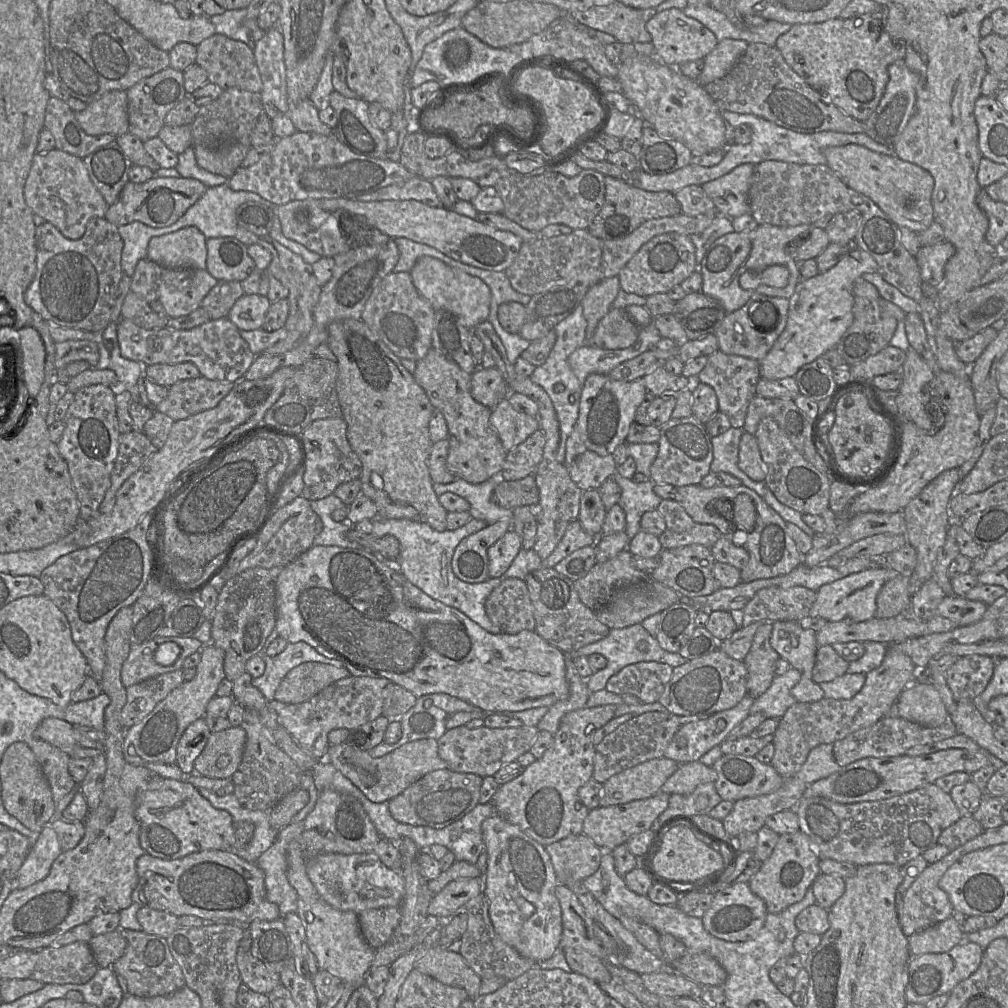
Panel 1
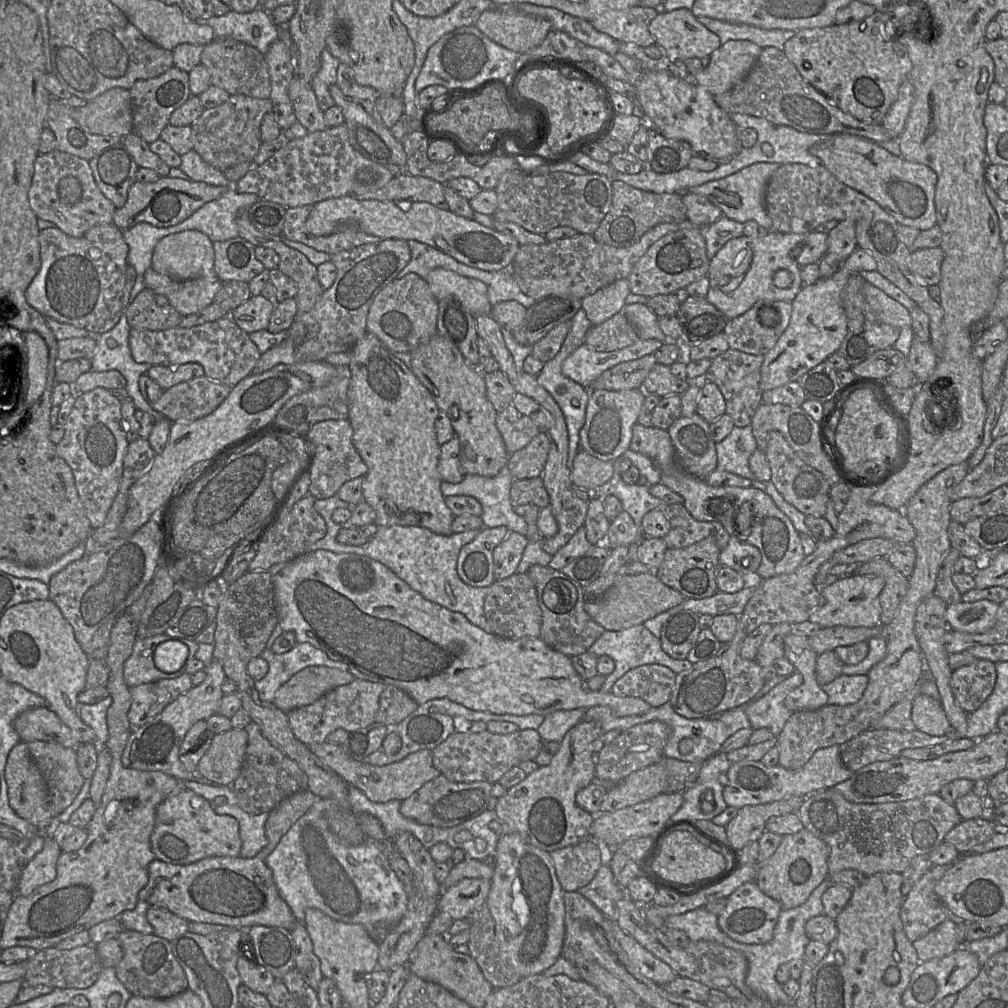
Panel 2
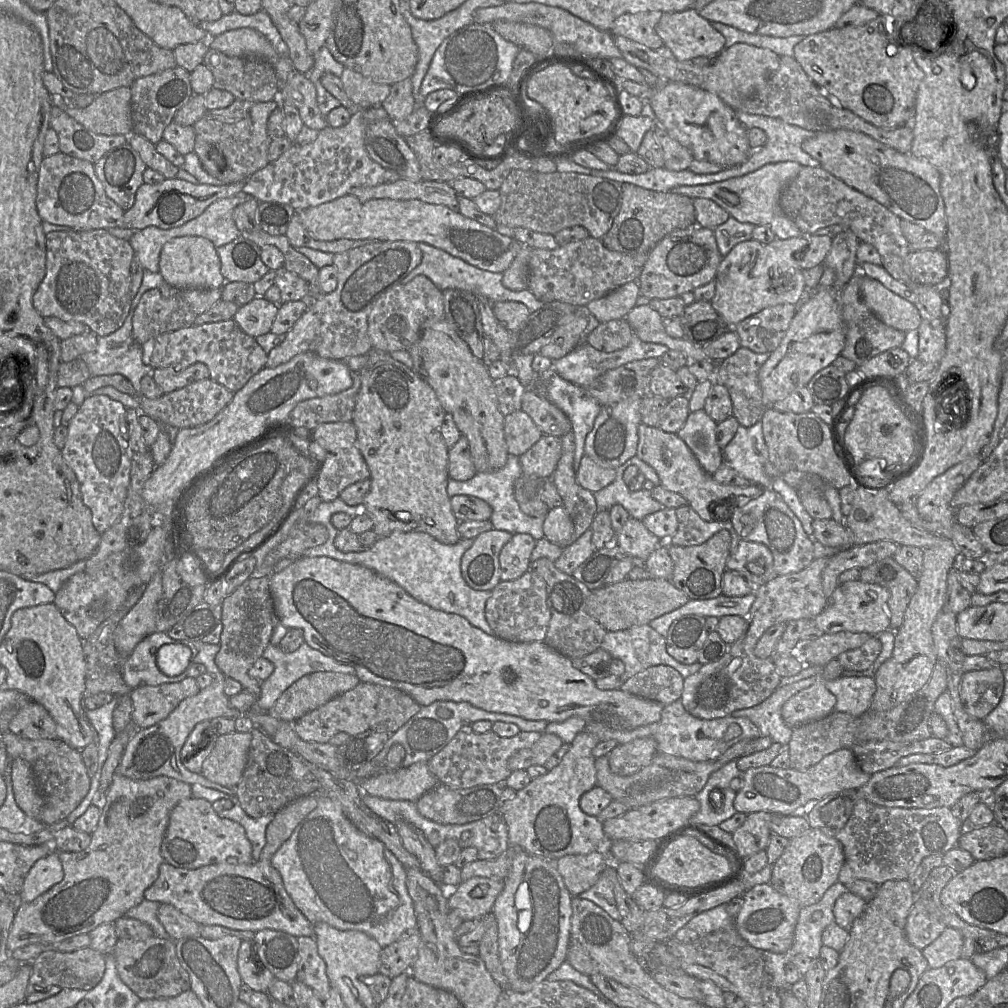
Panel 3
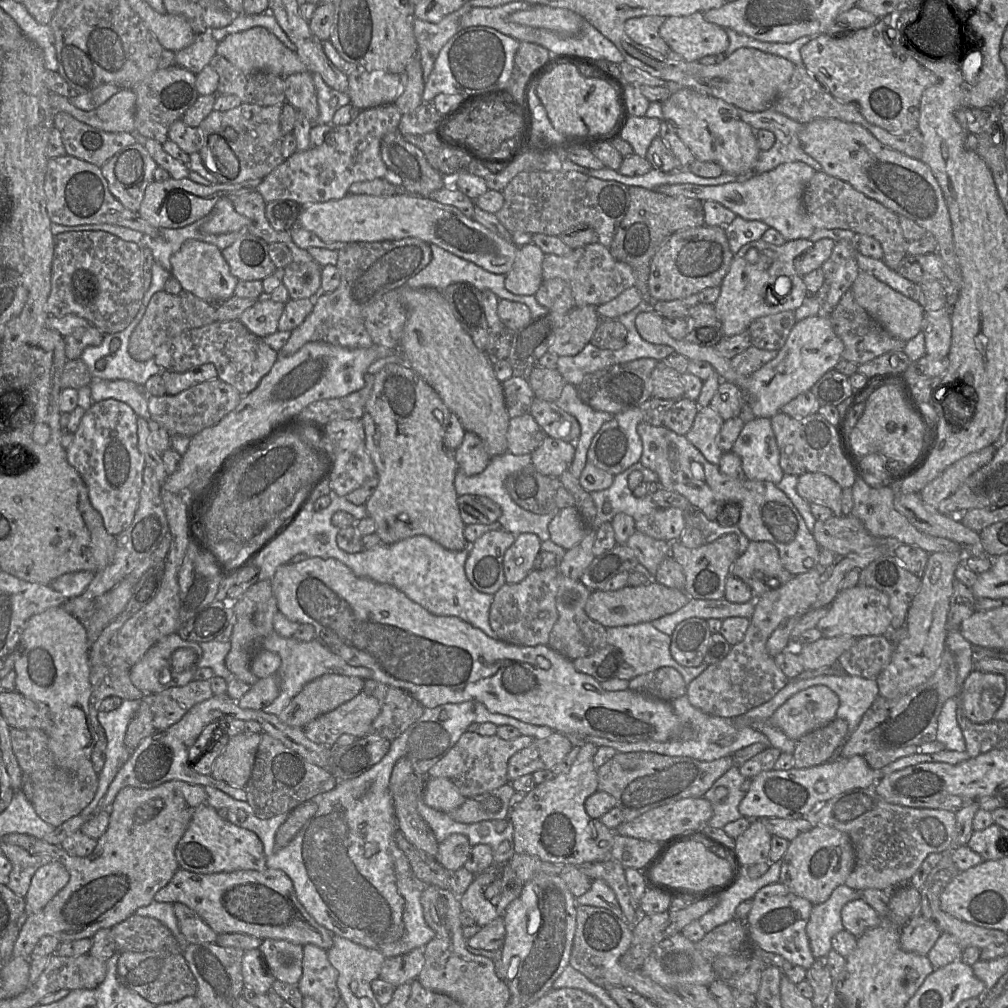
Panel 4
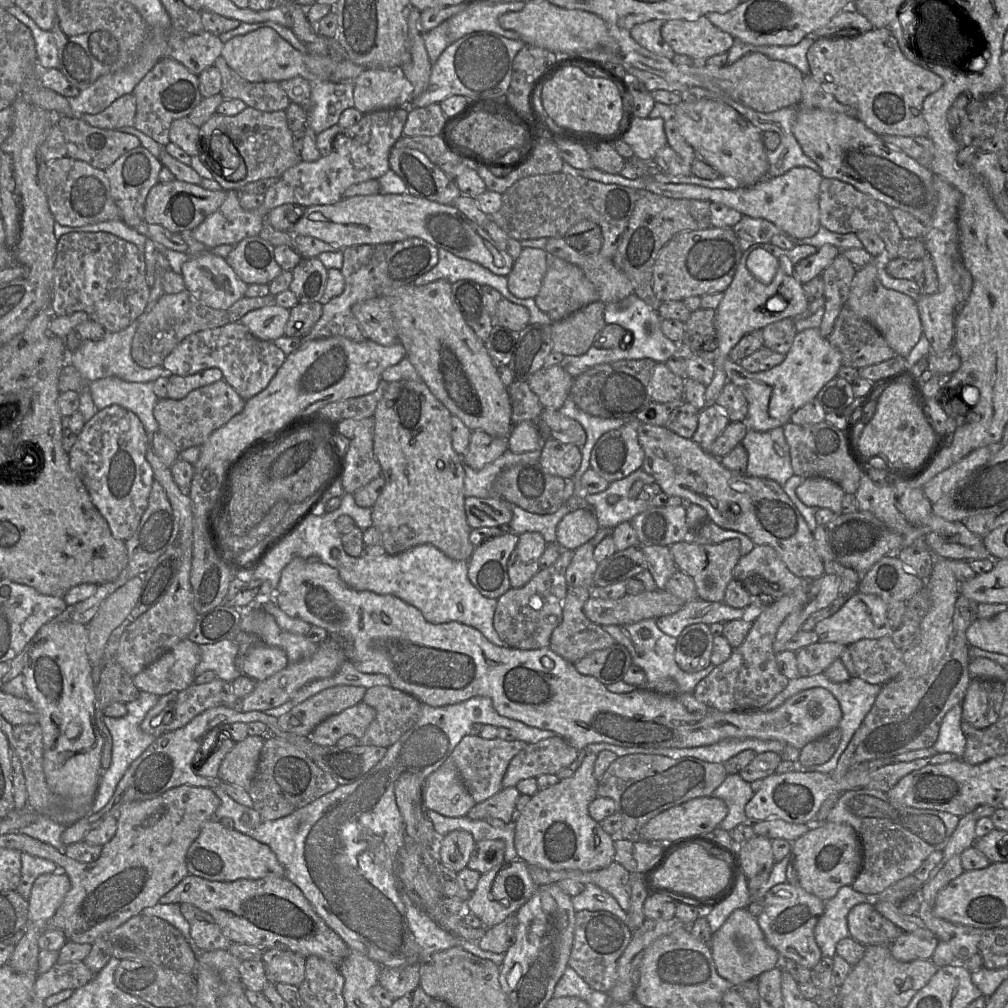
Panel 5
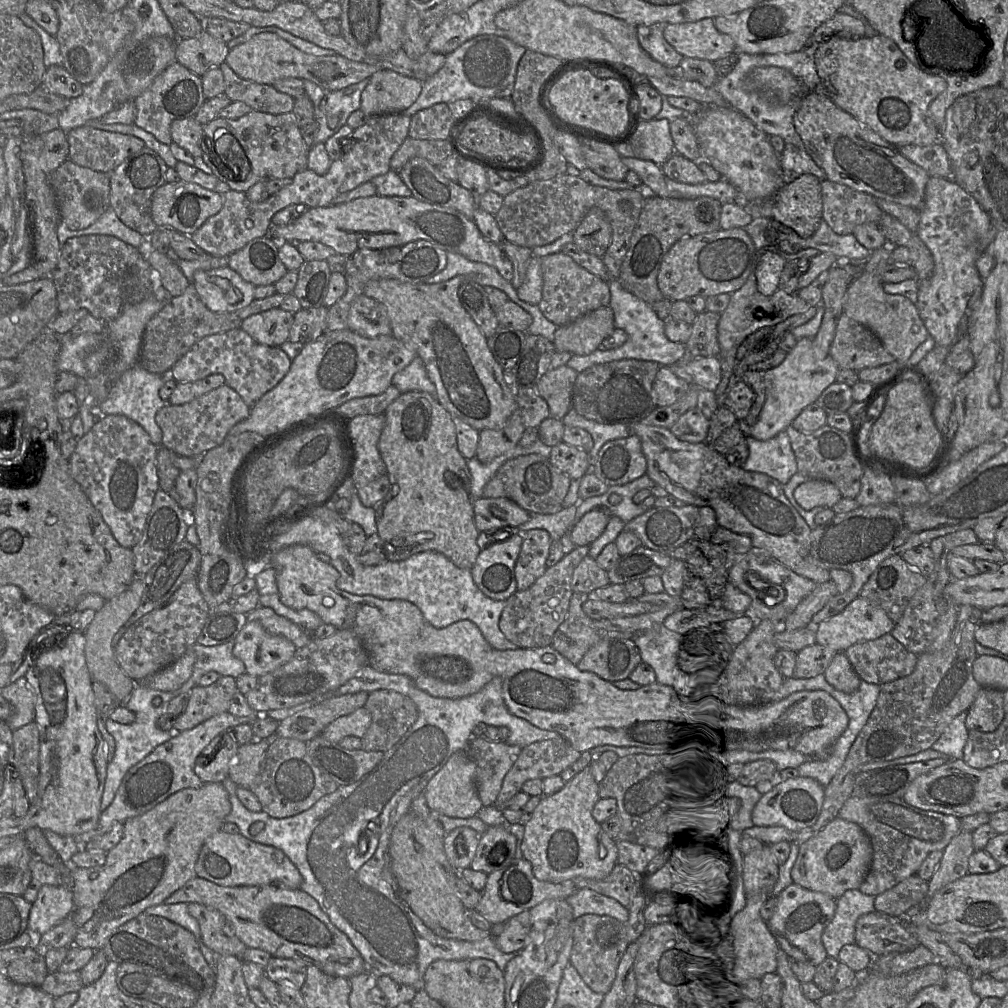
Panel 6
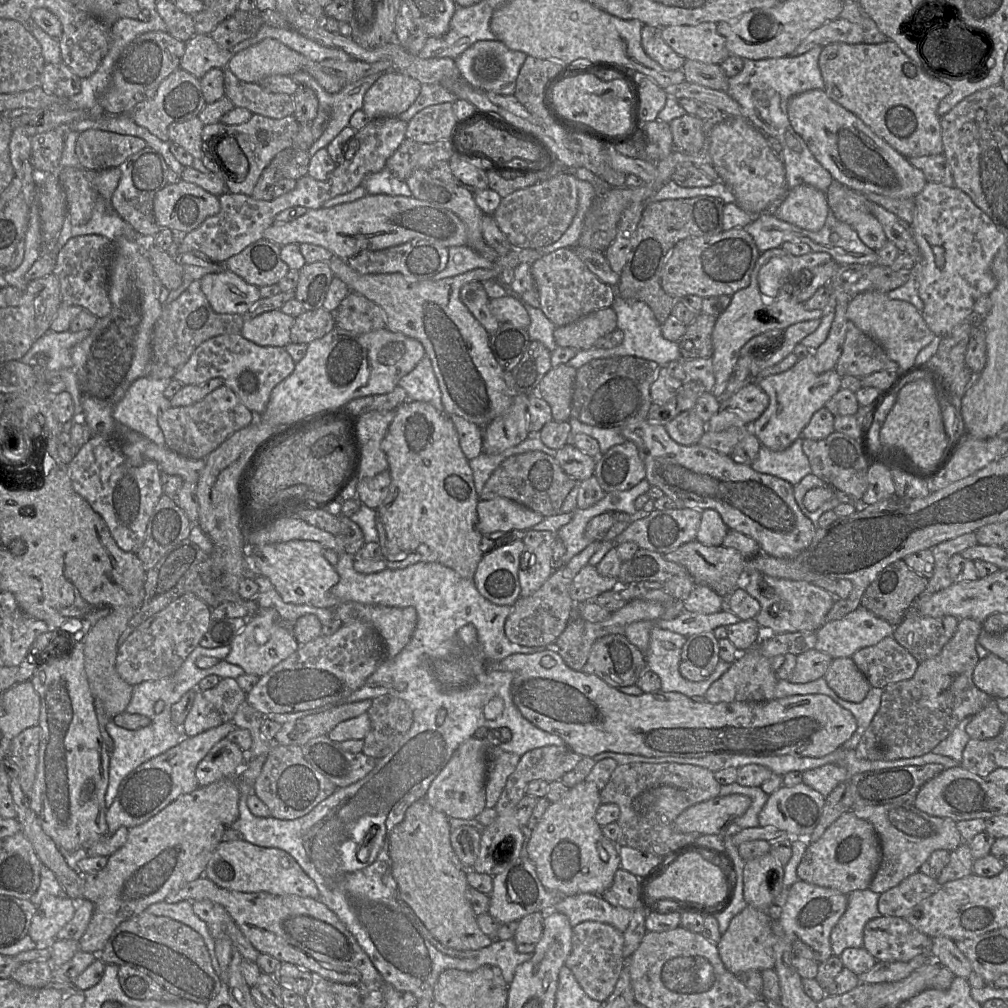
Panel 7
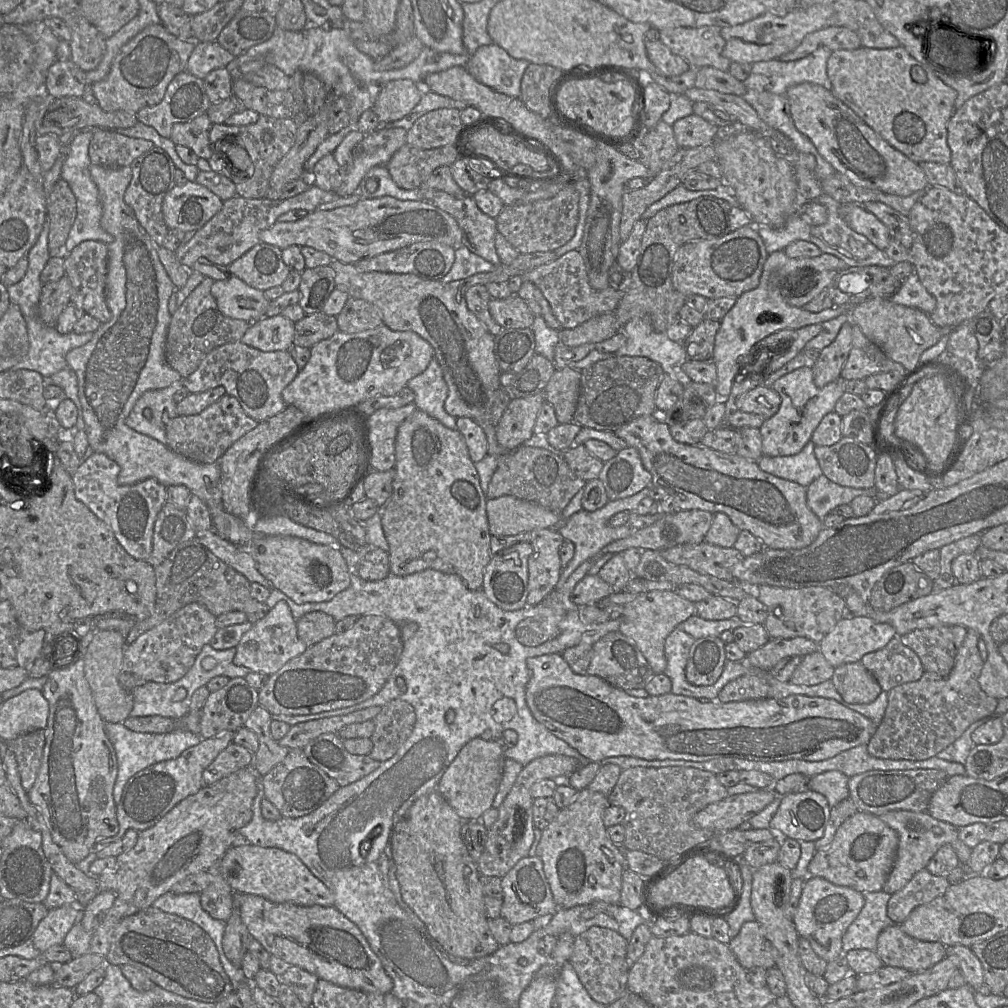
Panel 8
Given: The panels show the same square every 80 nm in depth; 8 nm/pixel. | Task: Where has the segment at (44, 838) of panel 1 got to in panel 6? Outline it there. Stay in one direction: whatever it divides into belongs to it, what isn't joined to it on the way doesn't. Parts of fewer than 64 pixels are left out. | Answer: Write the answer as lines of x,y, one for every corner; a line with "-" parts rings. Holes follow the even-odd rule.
43,885
32,903
28,920
30,932
42,935
71,917
73,893
63,886

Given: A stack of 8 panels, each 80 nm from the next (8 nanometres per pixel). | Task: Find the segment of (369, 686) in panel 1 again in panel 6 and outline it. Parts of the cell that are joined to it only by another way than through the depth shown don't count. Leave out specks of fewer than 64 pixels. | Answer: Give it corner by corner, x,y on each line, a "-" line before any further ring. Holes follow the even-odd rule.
364,706
351,714
335,719
324,728
320,735
332,743
338,743
347,736
355,736
361,739
370,724
370,712

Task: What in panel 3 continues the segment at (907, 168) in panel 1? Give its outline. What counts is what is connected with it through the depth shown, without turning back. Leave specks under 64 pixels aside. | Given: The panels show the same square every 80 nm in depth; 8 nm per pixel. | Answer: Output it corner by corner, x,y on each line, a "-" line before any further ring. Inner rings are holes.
837,129
817,132
805,139
802,149
820,163
820,166
842,180
851,188
876,200
900,219
910,221
932,232
942,240
942,249
947,232
945,206
940,193
940,177
937,169
925,158
914,156
911,152
901,153
874,138
857,131

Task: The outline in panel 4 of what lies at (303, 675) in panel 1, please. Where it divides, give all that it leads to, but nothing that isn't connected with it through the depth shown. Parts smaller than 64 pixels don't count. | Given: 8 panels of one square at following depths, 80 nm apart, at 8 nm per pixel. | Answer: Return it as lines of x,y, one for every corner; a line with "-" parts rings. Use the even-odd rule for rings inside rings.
325,674
307,683
277,715
283,723
303,728
318,716
351,700
364,687
359,677

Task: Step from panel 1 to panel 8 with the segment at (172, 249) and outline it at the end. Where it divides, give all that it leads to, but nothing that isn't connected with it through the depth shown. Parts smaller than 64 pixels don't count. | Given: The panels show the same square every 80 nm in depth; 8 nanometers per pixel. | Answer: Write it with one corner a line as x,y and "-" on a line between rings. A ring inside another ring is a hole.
234,275
226,280
214,281
211,294
222,314
247,322
255,322
266,316
270,302
264,291
250,287

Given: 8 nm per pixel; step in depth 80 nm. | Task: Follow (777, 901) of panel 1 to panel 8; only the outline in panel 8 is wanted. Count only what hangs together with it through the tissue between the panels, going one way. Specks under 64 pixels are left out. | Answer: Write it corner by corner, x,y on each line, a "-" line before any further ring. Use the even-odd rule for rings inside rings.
857,811
839,826
827,847
815,852
808,871
812,877
821,877
835,885
849,887
861,893
879,892
893,868
898,844
897,832
879,817

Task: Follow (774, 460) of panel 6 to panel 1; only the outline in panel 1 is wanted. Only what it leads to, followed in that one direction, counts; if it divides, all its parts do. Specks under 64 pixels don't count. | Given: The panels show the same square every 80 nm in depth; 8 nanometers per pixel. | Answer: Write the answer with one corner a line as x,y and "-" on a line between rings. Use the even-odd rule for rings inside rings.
730,427
726,432
711,438
713,460
711,472
725,472
741,480
742,485
752,489
764,498
766,484
764,481
753,481
738,467
738,452
743,428

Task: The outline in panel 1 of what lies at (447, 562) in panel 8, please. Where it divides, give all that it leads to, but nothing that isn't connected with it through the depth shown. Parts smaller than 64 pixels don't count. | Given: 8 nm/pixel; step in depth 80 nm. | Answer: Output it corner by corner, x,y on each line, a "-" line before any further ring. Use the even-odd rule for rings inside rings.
346,319
331,323
326,344
335,355
338,366
336,389
342,418
347,424
347,440
362,463
359,477
361,494
375,503
380,518
420,521
437,531
445,531
448,511
439,502
428,468
433,445
429,421
435,408
426,392
417,384
413,374
403,367
400,359
362,320

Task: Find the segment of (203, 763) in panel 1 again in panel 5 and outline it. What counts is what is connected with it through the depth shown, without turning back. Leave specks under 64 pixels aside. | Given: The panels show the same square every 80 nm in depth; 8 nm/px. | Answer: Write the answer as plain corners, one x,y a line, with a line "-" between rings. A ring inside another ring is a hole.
248,735
235,743
220,764
218,778
247,790
257,772
264,741
262,736

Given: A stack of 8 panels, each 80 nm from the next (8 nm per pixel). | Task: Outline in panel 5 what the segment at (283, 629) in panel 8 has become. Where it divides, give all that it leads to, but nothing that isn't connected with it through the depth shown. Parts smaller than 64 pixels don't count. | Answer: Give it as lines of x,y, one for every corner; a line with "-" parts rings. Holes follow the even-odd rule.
242,632
236,637
243,657
242,674
255,682
263,681
288,665
286,652
275,646
261,642
256,635

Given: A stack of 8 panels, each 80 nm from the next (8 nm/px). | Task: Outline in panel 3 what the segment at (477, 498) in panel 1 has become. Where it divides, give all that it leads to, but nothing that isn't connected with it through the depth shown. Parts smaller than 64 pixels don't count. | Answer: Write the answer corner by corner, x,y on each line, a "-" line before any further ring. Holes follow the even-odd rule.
508,454
506,464
499,470
490,473
477,472
473,478
467,481
450,479
447,484
449,497
457,495
475,496
487,502
492,508
490,522
496,530
505,530
511,534
526,533
536,540
544,538
543,523
545,516
532,517
521,511
514,495
514,487
518,478
522,475
519,457

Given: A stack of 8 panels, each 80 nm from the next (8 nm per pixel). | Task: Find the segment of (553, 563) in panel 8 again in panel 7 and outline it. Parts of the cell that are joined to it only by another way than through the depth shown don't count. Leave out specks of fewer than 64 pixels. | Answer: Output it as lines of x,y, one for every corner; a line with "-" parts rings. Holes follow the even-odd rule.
526,531
518,570
521,597
532,595
552,574
552,544
556,538
550,531

